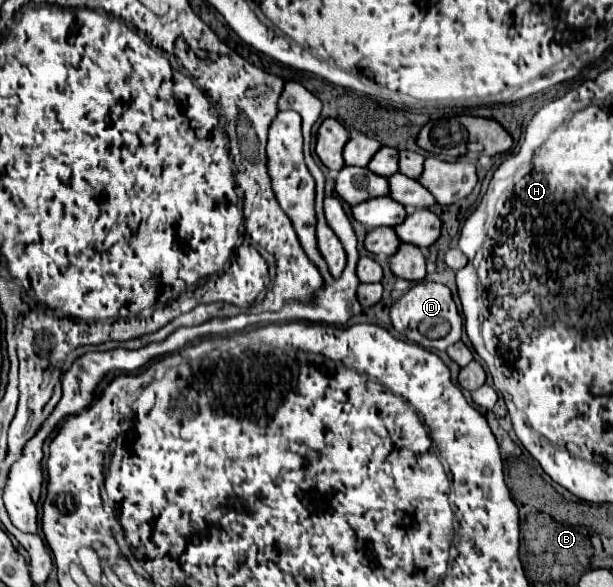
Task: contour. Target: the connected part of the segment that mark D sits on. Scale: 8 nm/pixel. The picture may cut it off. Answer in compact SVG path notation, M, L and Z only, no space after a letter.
M421 281L413 285L399 301L395 301L391 305L391 321L393 327L409 341L415 341L427 349L437 349L437 351L445 351L447 347L457 343L463 331L463 319L457 311L449 287L433 281Z

